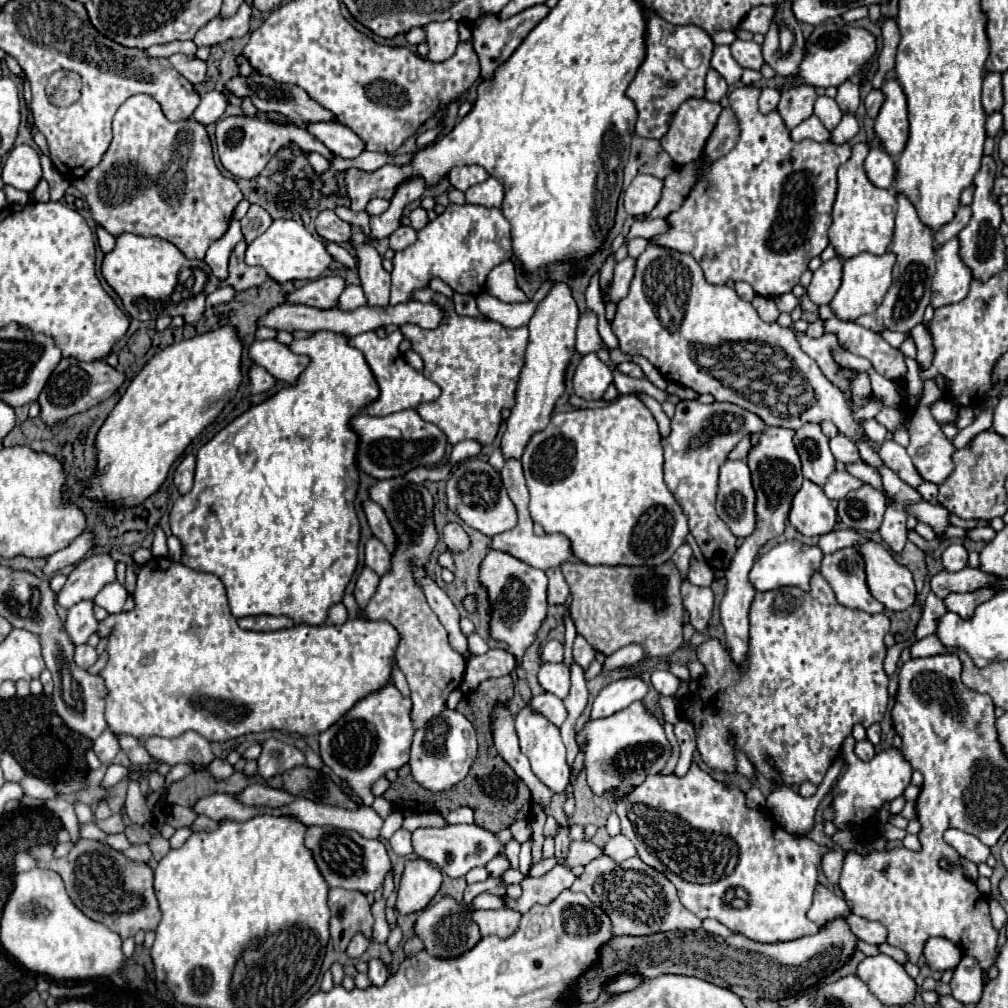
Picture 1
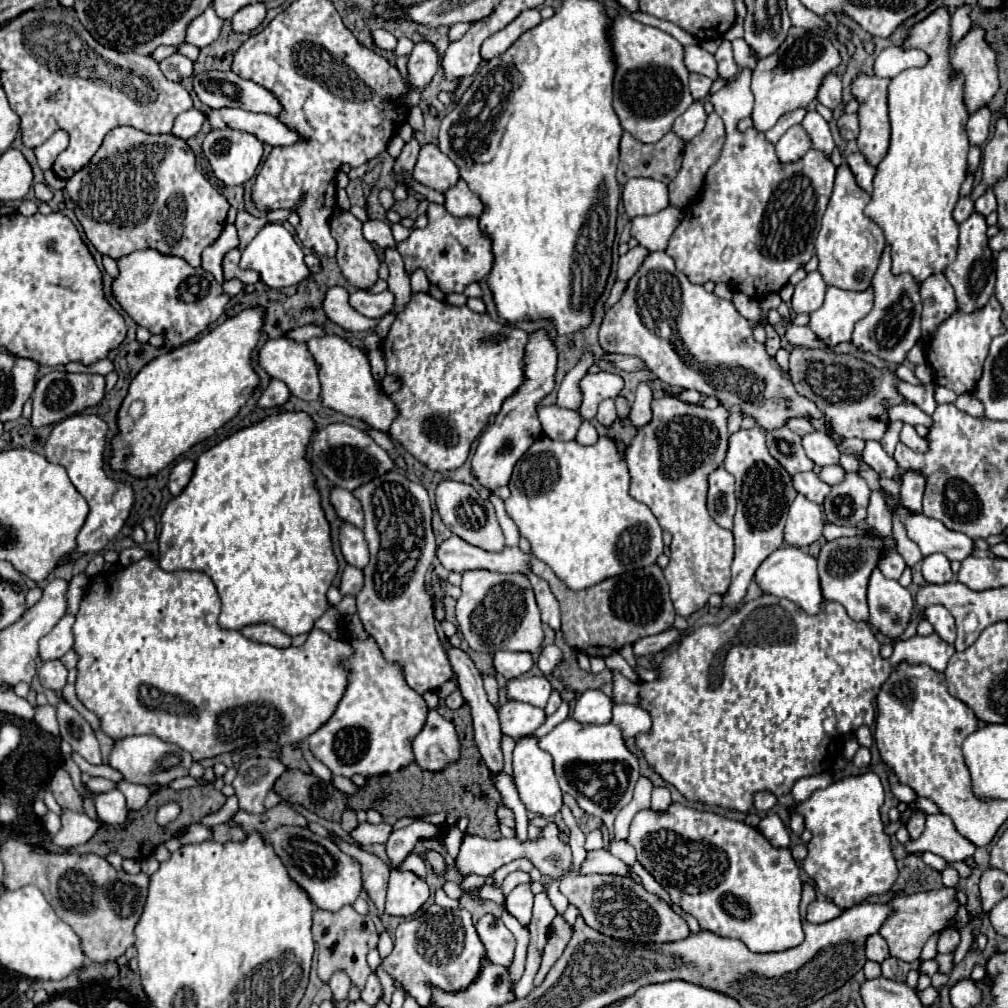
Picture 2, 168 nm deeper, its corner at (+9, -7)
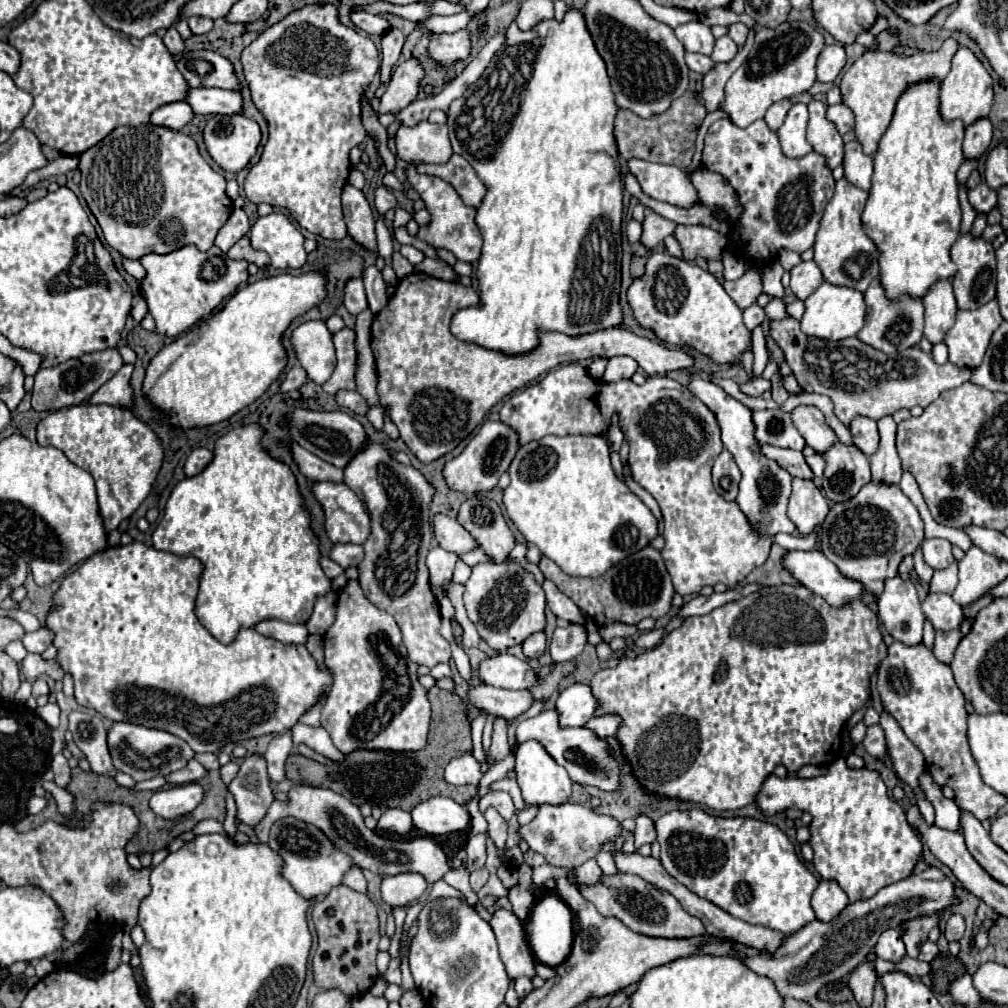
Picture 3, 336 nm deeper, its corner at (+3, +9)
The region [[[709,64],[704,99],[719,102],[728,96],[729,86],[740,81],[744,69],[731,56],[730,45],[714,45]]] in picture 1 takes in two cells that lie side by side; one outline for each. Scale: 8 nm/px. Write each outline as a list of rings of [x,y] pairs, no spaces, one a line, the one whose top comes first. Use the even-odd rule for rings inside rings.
[[[714,45],[709,64],[730,86],[740,81],[744,70],[731,56],[730,45]]]
[[[709,68],[707,76],[705,77],[706,93],[704,99],[719,102],[719,100],[722,100],[722,97],[728,96],[729,86],[720,73],[717,73],[715,69]]]

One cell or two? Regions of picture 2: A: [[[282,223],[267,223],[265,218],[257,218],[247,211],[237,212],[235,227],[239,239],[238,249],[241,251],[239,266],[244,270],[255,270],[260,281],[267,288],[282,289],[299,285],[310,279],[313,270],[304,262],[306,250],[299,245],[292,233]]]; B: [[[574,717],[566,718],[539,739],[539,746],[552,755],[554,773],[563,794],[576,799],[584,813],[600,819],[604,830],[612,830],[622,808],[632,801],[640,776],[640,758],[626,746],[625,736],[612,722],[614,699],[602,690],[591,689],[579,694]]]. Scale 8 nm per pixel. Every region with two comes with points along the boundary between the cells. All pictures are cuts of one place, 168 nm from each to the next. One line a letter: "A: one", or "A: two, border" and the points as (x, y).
A: two, border (266, 222), (253, 237), (241, 251)
B: two, border (573, 719), (583, 723), (605, 723), (611, 721)

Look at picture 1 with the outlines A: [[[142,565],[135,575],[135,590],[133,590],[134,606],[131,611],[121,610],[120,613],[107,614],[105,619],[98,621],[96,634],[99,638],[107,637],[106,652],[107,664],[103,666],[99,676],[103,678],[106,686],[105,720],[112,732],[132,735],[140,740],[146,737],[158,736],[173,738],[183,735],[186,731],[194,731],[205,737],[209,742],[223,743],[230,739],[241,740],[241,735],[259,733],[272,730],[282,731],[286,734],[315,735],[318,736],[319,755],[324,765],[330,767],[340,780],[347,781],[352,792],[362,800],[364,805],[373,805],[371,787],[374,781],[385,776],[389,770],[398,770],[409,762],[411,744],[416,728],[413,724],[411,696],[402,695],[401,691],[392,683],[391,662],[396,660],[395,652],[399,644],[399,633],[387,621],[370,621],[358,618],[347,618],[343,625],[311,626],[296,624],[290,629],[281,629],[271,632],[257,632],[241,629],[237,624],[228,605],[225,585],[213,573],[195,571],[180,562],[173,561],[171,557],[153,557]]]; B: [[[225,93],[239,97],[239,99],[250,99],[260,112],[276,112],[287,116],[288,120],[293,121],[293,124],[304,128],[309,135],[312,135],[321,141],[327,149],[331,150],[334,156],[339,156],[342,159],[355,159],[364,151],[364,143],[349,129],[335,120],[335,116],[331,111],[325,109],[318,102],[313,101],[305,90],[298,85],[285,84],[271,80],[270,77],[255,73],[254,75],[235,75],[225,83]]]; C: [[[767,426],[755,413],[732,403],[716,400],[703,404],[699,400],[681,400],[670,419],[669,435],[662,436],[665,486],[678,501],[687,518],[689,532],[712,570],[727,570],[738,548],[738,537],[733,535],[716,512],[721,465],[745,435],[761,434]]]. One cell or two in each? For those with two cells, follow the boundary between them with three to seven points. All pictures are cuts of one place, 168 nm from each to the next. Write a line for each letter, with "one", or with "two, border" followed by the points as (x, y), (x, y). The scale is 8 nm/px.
A: two, border (391, 682), (386, 682), (363, 696), (342, 717), (333, 722), (318, 736)
B: two, border (335, 120), (307, 122), (304, 127)
C: one

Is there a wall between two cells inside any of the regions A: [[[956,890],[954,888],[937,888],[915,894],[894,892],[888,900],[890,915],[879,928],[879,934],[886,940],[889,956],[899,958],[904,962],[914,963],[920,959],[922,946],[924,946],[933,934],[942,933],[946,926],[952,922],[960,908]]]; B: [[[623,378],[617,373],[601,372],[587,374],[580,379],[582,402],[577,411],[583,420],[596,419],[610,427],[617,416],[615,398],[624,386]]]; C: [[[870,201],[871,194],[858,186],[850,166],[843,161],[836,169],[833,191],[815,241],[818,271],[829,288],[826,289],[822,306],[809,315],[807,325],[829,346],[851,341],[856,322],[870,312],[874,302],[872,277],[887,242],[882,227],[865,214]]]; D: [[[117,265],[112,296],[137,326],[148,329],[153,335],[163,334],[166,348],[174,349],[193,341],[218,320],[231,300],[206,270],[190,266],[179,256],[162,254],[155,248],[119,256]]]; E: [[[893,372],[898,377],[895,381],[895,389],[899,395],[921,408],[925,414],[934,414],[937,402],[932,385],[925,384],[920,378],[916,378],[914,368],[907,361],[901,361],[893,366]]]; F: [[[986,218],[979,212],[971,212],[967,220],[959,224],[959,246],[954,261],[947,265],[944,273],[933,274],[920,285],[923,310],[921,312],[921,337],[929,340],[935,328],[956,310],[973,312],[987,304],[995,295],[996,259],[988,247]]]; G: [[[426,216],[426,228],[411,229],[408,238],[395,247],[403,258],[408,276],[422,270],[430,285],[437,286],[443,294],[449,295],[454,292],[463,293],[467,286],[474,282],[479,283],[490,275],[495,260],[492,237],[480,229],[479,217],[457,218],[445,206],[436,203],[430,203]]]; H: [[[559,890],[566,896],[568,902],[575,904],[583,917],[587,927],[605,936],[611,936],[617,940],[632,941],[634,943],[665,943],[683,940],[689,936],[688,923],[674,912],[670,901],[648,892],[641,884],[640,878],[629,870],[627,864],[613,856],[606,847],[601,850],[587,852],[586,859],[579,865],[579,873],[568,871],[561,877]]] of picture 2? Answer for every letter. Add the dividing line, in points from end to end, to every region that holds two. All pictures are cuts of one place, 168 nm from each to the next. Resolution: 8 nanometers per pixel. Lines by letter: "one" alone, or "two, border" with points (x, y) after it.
A: one
B: two, border (614, 399), (612, 397), (604, 399), (597, 406), (595, 416)
C: two, border (870, 285), (861, 290), (846, 289), (837, 285), (829, 286)
D: one
E: two, border (898, 378), (904, 379), (908, 383), (924, 386), (930, 385)
F: two, border (944, 273), (945, 278), (953, 289), (958, 309)
G: one
H: two, border (579, 873), (617, 873), (629, 875), (640, 883)

